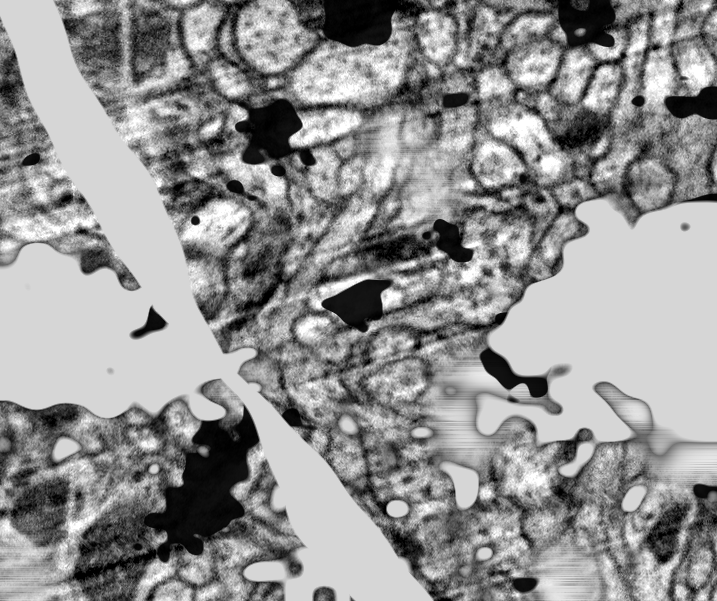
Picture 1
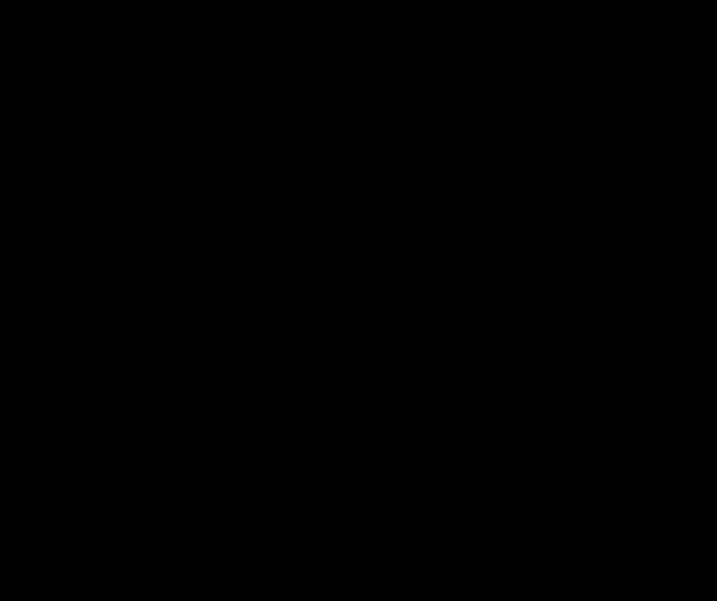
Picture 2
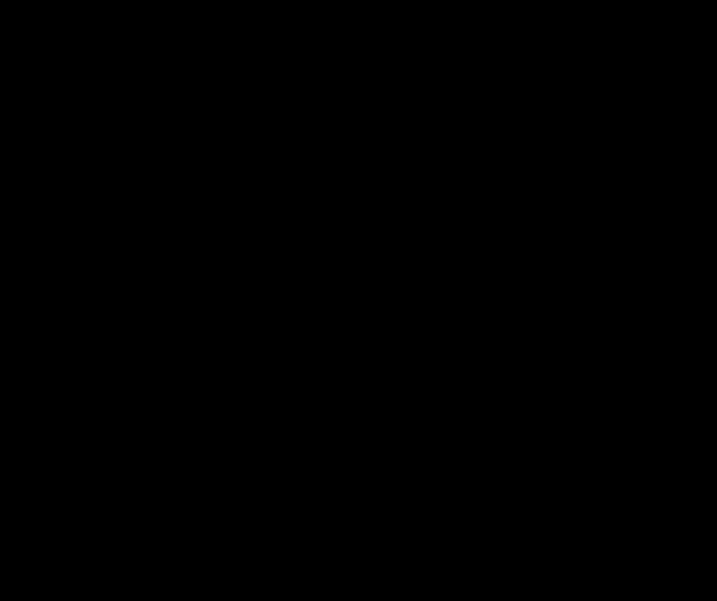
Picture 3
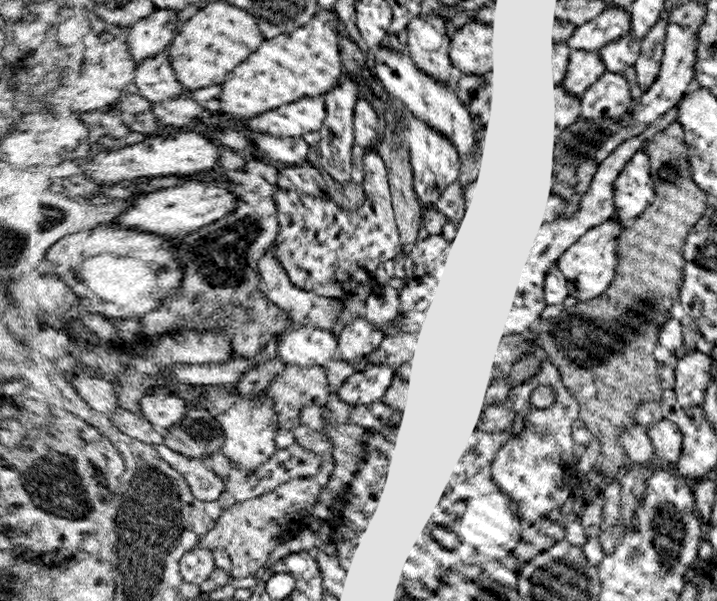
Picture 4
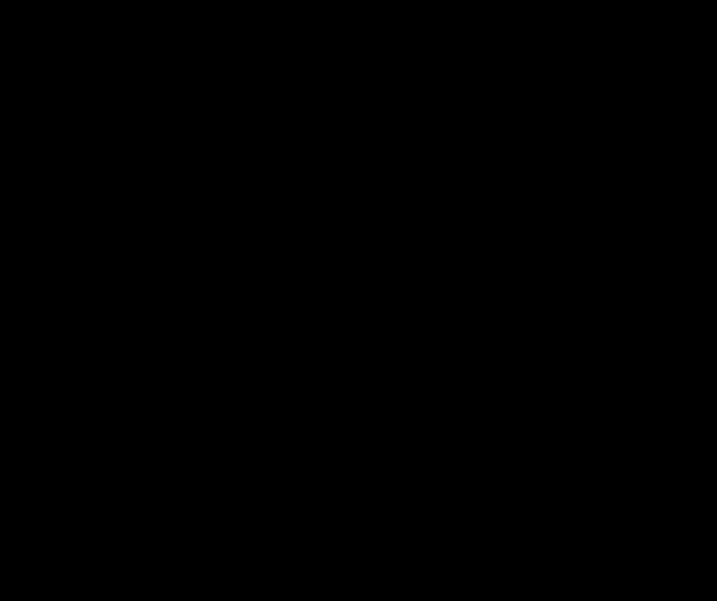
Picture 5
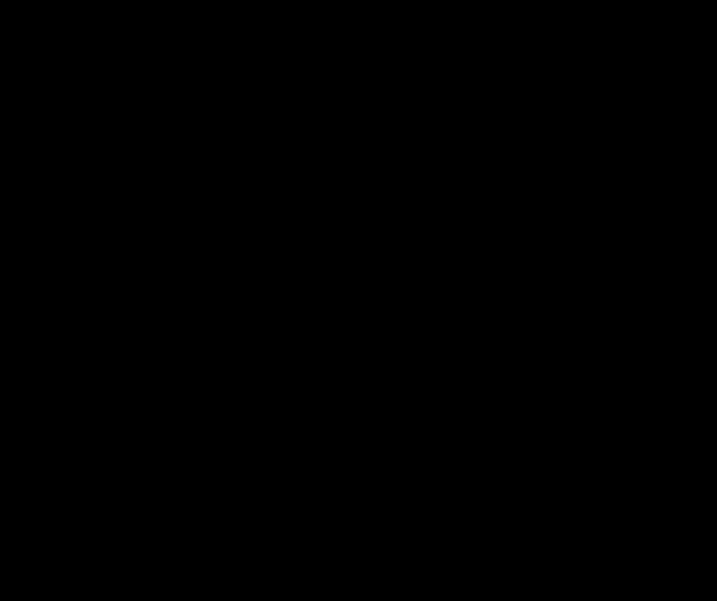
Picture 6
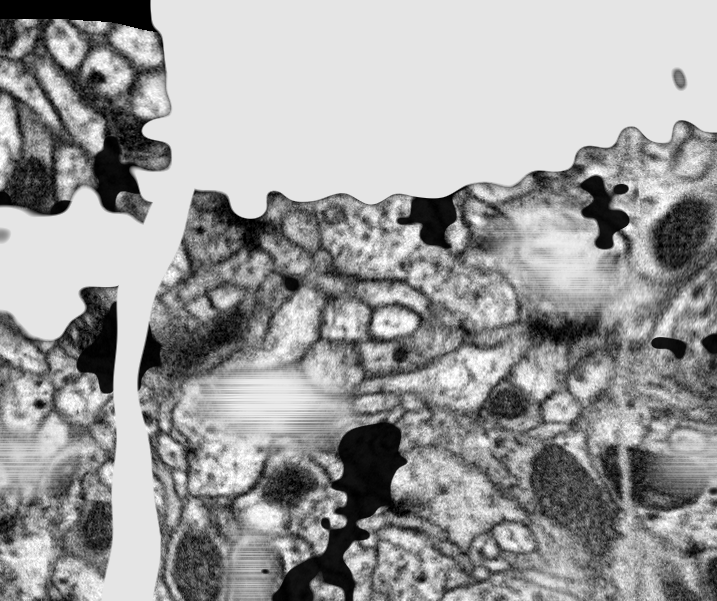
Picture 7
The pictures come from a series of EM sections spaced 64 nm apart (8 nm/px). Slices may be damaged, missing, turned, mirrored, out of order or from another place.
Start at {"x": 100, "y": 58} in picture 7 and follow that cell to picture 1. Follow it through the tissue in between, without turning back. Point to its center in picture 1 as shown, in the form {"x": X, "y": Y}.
{"x": 601, "y": 93}

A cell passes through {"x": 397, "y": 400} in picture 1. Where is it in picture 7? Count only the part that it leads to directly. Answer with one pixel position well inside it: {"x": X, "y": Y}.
{"x": 334, "y": 369}

